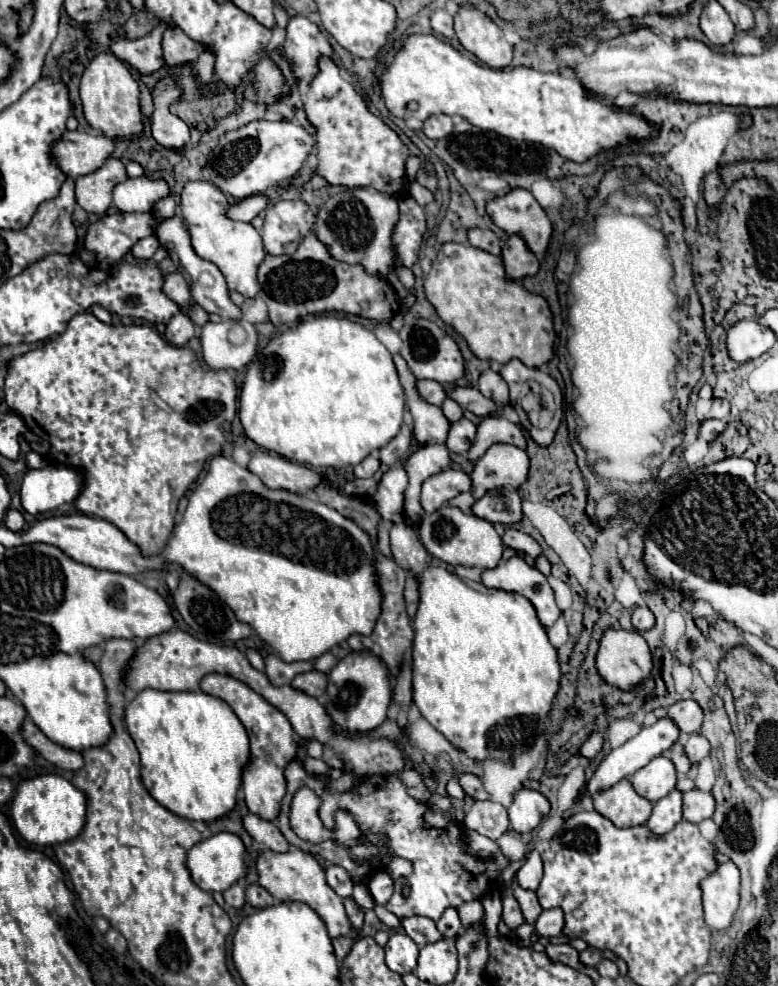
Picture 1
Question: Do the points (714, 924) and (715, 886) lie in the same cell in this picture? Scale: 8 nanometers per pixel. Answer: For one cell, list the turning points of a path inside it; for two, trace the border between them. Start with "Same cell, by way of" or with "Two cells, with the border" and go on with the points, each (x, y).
Same cell, by way of (711, 910)

